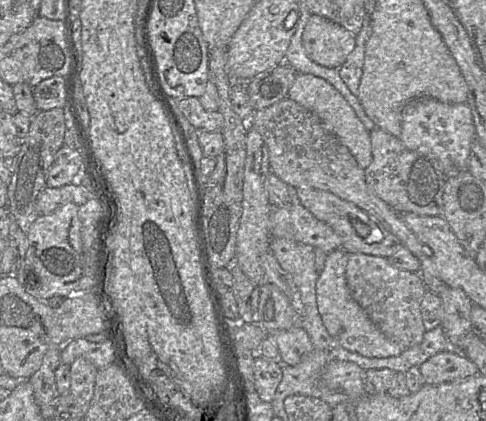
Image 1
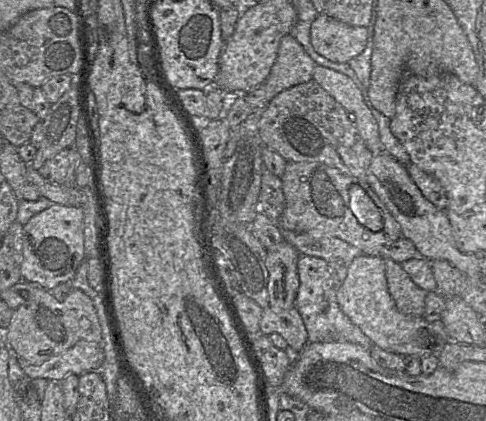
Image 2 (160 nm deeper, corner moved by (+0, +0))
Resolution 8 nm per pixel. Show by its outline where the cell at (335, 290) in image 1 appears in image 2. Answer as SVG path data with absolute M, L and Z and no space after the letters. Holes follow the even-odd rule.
M357 256L350 263L336 298L341 311L350 321L383 350L422 358L437 356L450 342L442 320L428 322L422 317L406 315L398 310L388 291L384 258L380 256Z

